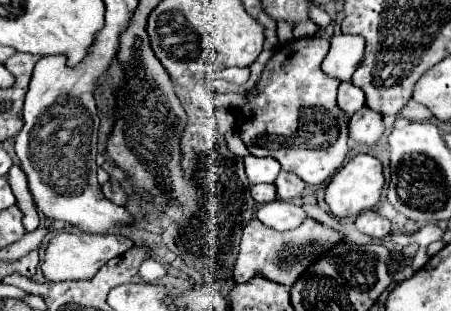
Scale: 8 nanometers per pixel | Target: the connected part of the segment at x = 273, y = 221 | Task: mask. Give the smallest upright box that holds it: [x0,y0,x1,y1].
[257,199,307,231]

